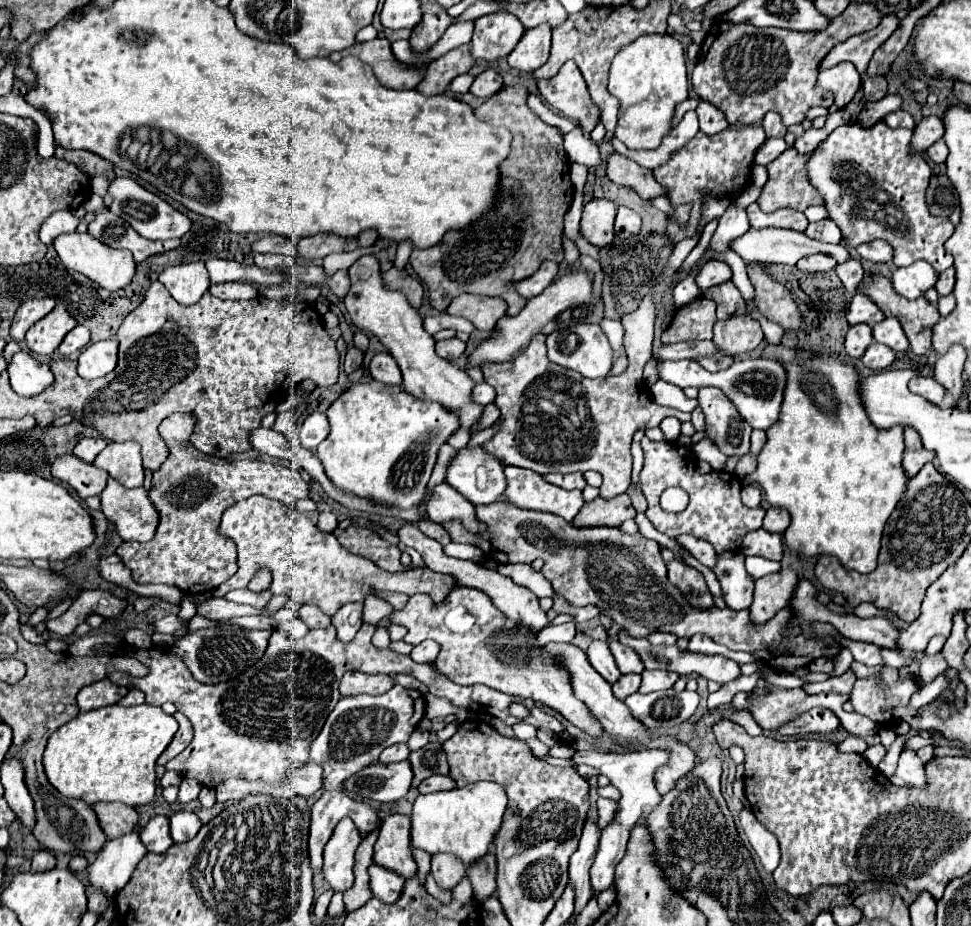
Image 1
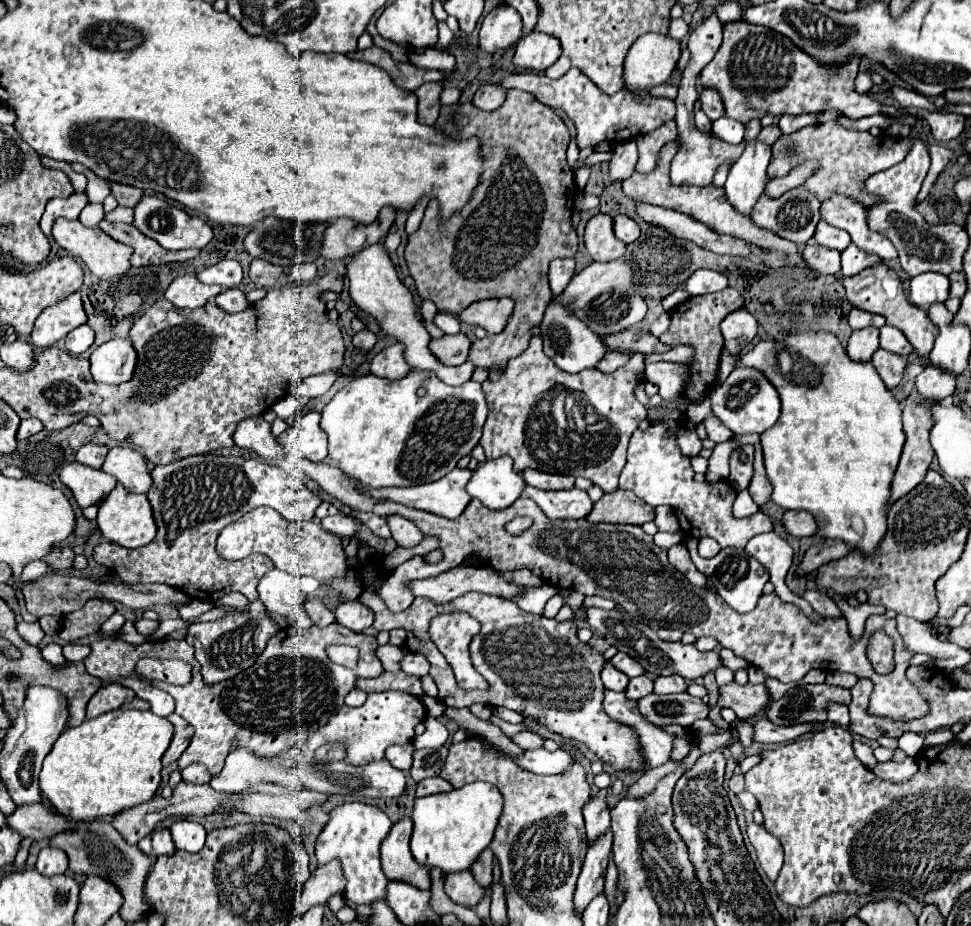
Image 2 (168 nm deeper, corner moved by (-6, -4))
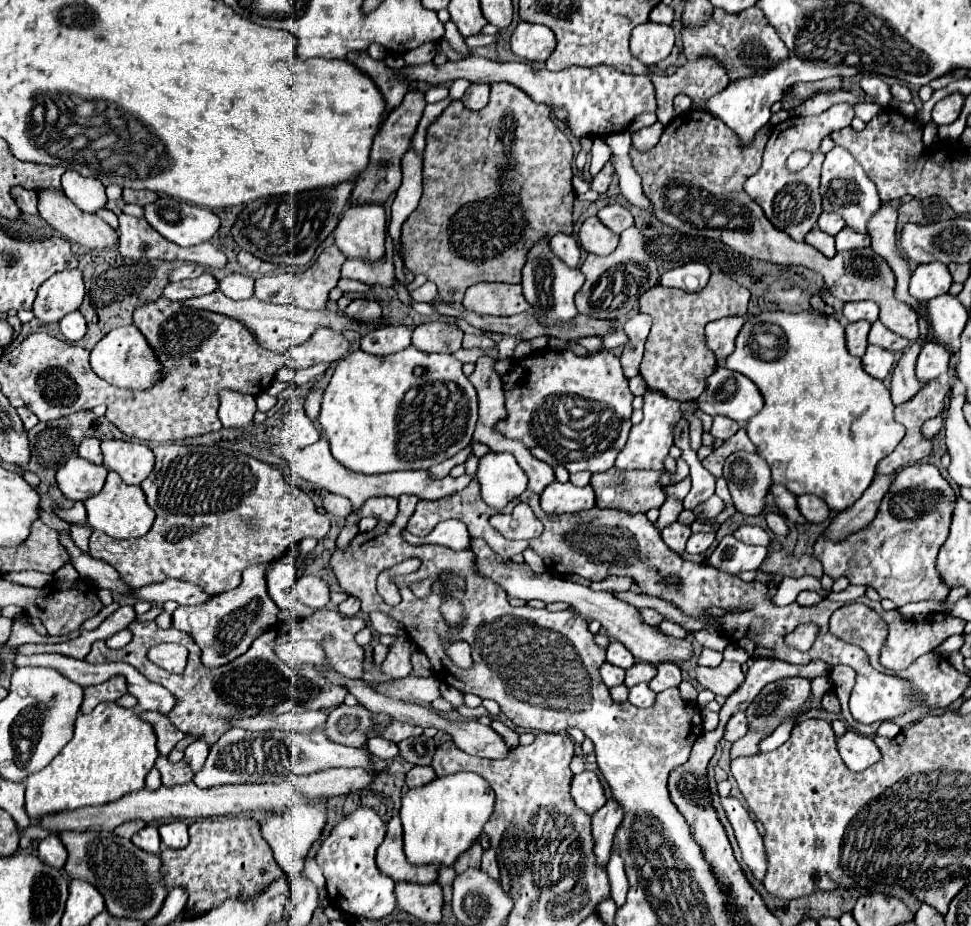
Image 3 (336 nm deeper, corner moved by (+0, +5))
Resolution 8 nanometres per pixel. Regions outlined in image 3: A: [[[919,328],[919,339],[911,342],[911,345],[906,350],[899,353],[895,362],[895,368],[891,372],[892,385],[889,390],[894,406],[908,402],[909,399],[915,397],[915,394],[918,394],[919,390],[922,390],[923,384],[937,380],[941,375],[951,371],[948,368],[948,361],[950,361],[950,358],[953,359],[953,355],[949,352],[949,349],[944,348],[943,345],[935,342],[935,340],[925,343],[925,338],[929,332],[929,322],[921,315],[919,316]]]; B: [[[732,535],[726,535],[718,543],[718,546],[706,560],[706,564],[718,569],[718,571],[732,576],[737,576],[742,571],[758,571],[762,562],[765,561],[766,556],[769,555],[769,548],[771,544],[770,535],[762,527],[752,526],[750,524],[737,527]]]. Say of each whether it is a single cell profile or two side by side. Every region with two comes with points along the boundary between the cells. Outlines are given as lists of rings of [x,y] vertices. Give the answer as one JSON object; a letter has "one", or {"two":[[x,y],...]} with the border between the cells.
{"A":{"two":[[925,343],[919,350],[914,365],[914,374],[923,383]]},"B":{"two":[[732,535],[748,544],[764,545],[768,548]]}}

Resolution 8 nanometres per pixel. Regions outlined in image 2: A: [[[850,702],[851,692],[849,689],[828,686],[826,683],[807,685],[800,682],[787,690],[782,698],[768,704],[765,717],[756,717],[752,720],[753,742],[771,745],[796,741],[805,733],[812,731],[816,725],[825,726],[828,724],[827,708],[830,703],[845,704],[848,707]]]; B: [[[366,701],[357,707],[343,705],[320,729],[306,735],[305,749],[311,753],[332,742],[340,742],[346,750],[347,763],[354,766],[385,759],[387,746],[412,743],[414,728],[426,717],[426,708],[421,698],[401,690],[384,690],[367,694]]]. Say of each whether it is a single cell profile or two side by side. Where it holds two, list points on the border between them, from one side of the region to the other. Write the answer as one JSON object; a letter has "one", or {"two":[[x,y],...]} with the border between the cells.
{"A":{"two":[[765,716],[773,723],[780,725],[803,722],[814,722],[816,724]]},"B":"one"}

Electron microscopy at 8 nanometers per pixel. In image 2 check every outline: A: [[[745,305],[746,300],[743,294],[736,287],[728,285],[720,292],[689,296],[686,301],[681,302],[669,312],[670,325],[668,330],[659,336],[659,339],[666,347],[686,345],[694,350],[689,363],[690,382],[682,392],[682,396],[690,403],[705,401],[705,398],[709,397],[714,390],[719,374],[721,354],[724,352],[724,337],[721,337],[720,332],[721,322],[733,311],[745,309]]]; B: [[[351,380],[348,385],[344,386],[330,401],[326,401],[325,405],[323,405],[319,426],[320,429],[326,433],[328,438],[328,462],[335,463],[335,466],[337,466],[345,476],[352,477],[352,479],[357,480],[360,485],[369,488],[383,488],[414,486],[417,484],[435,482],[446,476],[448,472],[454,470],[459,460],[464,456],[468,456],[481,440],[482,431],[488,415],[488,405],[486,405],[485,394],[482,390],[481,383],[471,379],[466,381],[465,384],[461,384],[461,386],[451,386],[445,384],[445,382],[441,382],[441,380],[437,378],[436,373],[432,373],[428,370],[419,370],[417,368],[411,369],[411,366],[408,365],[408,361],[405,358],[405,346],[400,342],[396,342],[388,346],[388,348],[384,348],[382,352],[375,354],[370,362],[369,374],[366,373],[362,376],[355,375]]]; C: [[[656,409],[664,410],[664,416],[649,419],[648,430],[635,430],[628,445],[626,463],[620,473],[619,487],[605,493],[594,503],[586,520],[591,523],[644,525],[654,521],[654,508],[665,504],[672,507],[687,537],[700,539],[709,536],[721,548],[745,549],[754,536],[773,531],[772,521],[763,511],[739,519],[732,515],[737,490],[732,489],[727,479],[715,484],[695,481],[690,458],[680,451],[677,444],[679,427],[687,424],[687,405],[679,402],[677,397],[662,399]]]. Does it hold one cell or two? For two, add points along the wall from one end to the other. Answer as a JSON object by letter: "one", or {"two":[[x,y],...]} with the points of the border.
{"A":"one","B":{"two":[[410,368],[398,378],[381,377],[370,373]]},"C":{"two":[[618,487],[633,491],[647,504],[654,507]]}}

